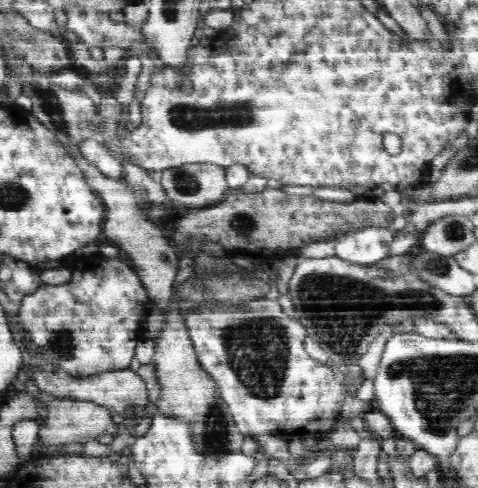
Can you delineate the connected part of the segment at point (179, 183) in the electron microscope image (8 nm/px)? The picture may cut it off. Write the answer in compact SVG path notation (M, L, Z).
M213 163L171 167L165 169L159 179L171 200L194 209L221 202L230 188L225 180L225 168Z

